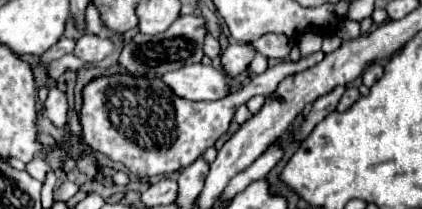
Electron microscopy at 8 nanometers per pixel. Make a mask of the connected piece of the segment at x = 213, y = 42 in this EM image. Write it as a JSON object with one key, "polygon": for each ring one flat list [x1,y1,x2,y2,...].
{"polygon":[[207,33,205,35,205,45,203,45,203,53,207,55,207,57,211,57,211,59,215,59,215,57,219,57,219,53,221,53,221,47,219,47,219,41,211,35,211,33]]}

